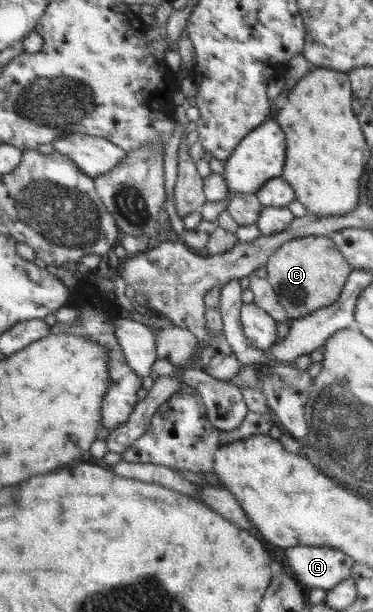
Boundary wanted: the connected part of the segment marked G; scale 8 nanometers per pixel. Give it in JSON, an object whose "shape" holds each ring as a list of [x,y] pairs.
{"shape":[[[292,546],[284,548],[290,569],[306,589],[327,591],[350,577],[354,560],[340,550],[322,546]]]}

